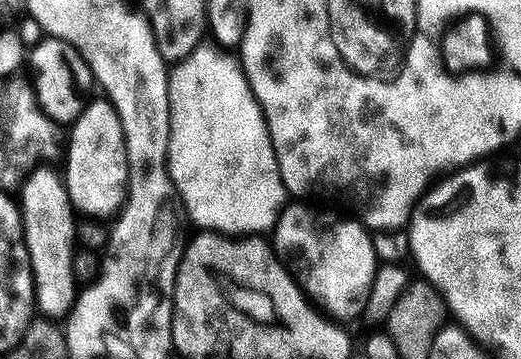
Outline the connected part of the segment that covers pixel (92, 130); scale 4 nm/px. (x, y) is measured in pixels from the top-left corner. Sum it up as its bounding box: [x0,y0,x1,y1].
[63,100,129,220]

